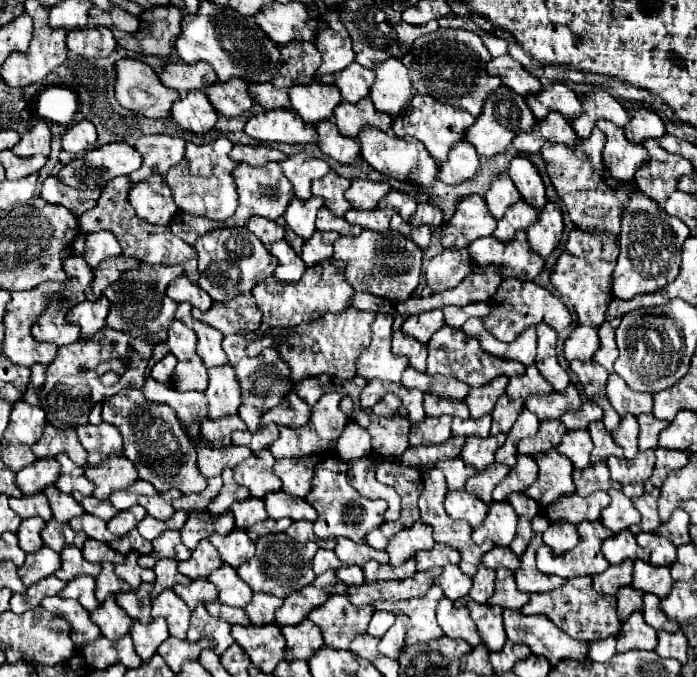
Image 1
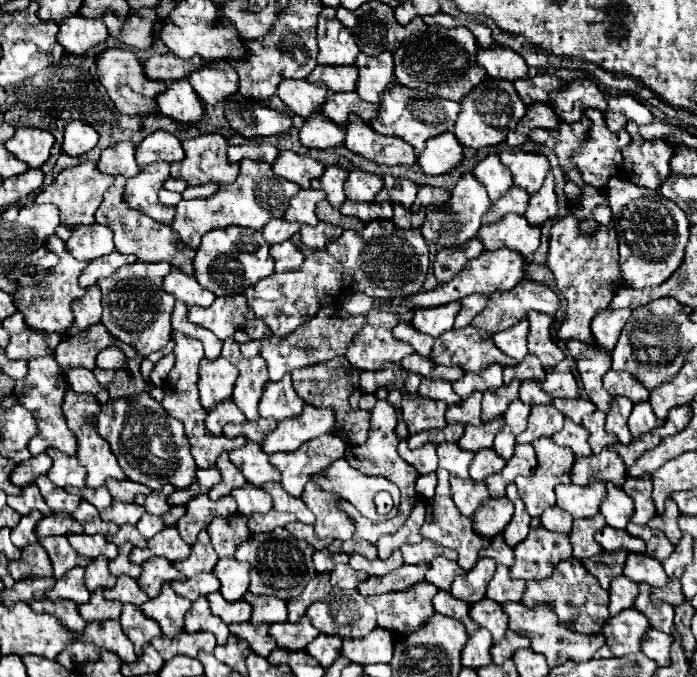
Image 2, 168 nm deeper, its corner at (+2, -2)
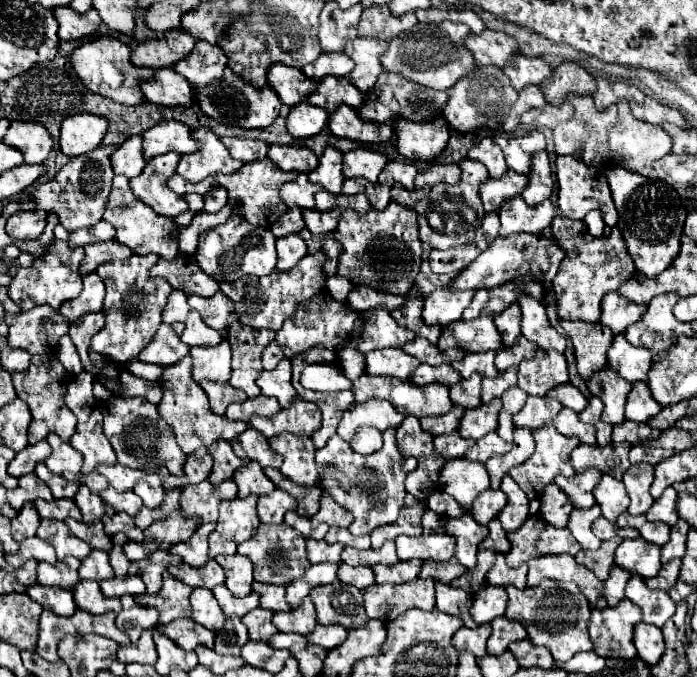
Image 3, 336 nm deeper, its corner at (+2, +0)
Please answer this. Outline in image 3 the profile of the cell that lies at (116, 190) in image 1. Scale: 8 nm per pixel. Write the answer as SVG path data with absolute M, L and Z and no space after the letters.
M114 175L114 185L108 197L108 205L104 211L104 221L108 221L116 229L116 241L130 247L136 255L148 255L156 253L162 259L174 261L180 253L178 249L178 227L172 219L162 217L148 209L142 201L138 201L128 185L128 179L124 175Z

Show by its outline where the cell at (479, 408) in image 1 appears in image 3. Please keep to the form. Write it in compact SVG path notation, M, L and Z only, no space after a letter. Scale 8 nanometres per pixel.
M486 351L486 353L466 353L466 357L462 361L452 363L452 367L462 375L462 377L470 377L472 373L480 373L482 377L498 377L498 369L494 365L494 351Z

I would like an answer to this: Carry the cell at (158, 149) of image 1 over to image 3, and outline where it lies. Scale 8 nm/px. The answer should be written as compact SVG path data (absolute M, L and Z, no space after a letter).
M160 121L160 125L148 129L144 133L144 157L152 159L170 151L180 155L198 151L200 143L194 141L190 129L178 121Z

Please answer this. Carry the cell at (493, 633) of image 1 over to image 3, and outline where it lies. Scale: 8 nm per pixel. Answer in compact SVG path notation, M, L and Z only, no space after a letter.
M486 585L480 593L474 595L474 603L472 603L472 609L470 609L472 619L474 619L478 625L490 623L492 619L504 615L506 603L508 603L508 597L506 597L504 587Z

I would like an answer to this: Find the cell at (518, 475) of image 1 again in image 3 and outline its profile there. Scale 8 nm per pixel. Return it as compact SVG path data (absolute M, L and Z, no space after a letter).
M514 429L514 447L510 453L498 457L496 463L496 471L490 471L490 489L500 489L500 481L502 477L516 465L522 465L524 461L528 461L528 457L532 457L534 453L534 441L532 441L532 433L528 429Z

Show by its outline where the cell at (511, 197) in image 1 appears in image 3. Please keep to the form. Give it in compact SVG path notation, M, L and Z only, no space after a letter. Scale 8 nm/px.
M484 137L478 145L474 145L474 147L468 151L468 157L470 157L470 159L476 159L476 161L480 161L480 163L484 163L492 179L502 177L502 175L508 171L506 163L504 163L504 155L502 155L500 147L492 141L492 137Z

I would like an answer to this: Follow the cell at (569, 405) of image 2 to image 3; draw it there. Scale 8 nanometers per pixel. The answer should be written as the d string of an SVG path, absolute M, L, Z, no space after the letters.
M572 383L558 385L556 389L552 389L552 391L548 393L548 397L560 401L564 407L574 409L576 413L582 413L582 411L586 409L586 405L588 405L588 399L586 399L586 397L572 385Z

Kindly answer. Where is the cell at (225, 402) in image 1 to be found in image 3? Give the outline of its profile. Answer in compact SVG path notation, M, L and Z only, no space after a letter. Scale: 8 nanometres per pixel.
M222 341L214 347L192 347L190 357L194 361L192 377L196 383L200 381L214 381L214 383L226 383L232 367L230 367L230 345L228 341Z

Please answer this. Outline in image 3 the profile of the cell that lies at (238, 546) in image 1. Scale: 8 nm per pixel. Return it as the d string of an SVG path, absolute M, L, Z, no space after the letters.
M252 495L246 499L224 501L224 505L220 505L220 519L208 539L210 557L236 553L236 547L256 533L256 499L258 497Z

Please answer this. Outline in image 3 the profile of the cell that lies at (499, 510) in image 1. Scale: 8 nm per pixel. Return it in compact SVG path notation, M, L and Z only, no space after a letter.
M488 489L488 491L480 493L480 497L476 497L470 513L472 513L472 517L474 517L476 523L488 525L488 521L492 521L492 519L498 517L498 513L504 509L506 501L508 499L506 499L506 495L502 491Z

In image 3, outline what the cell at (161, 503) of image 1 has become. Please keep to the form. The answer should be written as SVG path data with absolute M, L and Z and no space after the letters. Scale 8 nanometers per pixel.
M146 475L144 481L140 479L134 487L134 493L140 495L140 499L148 509L160 507L164 501L164 487L162 487L160 475Z

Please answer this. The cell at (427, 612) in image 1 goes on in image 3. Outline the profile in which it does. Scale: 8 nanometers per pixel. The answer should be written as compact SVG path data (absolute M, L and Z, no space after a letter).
M414 579L402 585L370 585L364 589L364 607L370 619L392 621L406 609L434 609L434 581Z

